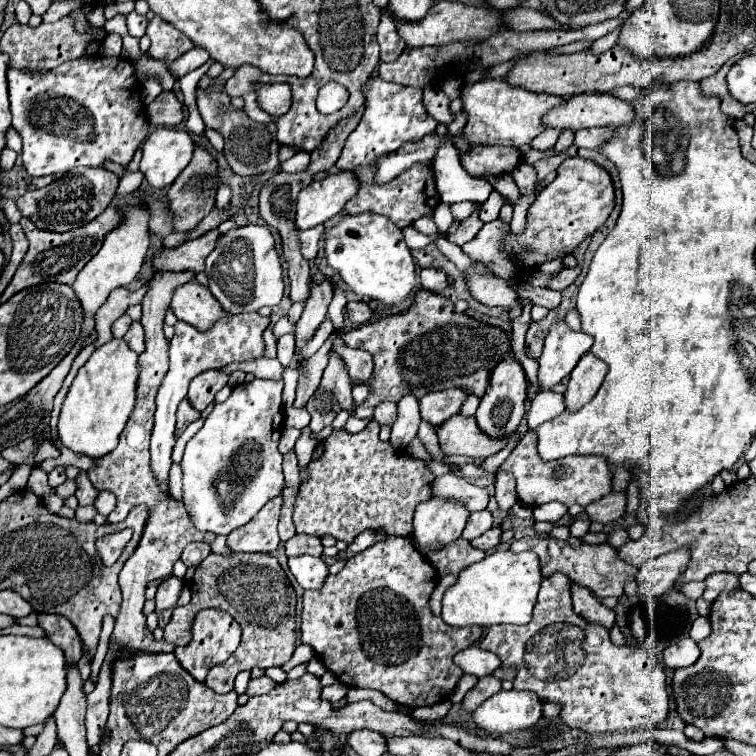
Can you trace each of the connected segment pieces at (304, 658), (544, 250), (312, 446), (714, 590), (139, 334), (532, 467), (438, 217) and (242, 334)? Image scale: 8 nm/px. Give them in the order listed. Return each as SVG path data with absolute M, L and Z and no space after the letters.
M300 644L298 648L296 648L296 652L294 652L294 656L292 656L292 660L290 660L290 664L286 664L284 666L284 672L290 672L296 664L302 664L302 662L310 662L314 658L314 650L310 648L310 646L306 646L306 644Z
M566 158L558 176L550 182L528 208L528 224L522 236L508 234L506 252L522 266L522 272L572 252L588 234L600 228L614 208L614 184L608 170L594 160Z
M306 426L306 428L302 430L298 442L296 442L296 456L298 456L298 464L300 464L300 478L304 478L306 466L308 466L308 462L310 462L310 458L312 458L312 452L316 450L318 444L320 444L320 440L316 440L316 438L312 436L312 430Z
M714 572L710 578L706 578L706 590L704 590L704 600L712 602L718 594L722 592L730 592L730 590L736 590L740 584L738 584L738 578L730 572Z
M132 322L132 324L130 324L130 330L128 330L126 336L124 336L124 340L128 342L128 346L130 346L134 352L142 354L142 352L144 352L144 330L142 330L142 324L140 324L140 322Z
M528 430L498 472L510 472L516 478L518 500L530 508L542 506L546 502L560 502L564 506L572 504L592 504L602 496L612 492L612 472L602 456L566 456L564 460L544 462L536 450L536 434Z
M440 202L438 208L436 208L436 212L434 212L434 220L438 222L438 228L444 232L448 228L448 224L450 224L450 206L444 204L444 202Z
M256 312L238 314L230 322L220 320L210 332L198 332L186 322L176 322L174 336L170 340L170 370L162 380L160 392L156 396L156 422L150 444L150 468L154 480L162 492L168 492L168 474L172 466L172 448L174 448L174 424L176 424L176 406L188 392L188 384L194 376L210 368L222 368L232 362L248 362L264 356L264 338L262 332L268 328L270 318L262 318Z

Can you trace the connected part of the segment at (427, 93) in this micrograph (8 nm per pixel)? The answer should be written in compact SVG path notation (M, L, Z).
M426 86L424 88L424 104L426 104L426 110L428 114L438 120L438 122L444 122L444 124L450 124L454 120L454 116L450 114L448 110L448 104L450 104L450 98L436 86Z

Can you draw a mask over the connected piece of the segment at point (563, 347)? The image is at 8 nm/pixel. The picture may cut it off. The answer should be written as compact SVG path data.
M554 324L544 340L544 352L540 356L540 368L538 368L538 384L542 392L550 392L556 384L560 384L560 380L564 376L568 376L572 372L572 368L576 366L576 362L580 360L580 356L590 350L592 346L592 338L584 332L574 332L570 330L566 324Z

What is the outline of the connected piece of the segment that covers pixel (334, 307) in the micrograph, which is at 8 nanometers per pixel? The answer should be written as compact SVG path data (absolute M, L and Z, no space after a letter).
M332 282L334 288L334 298L328 306L328 318L334 322L334 330L340 330L344 326L344 306L346 306L346 294L340 284Z

